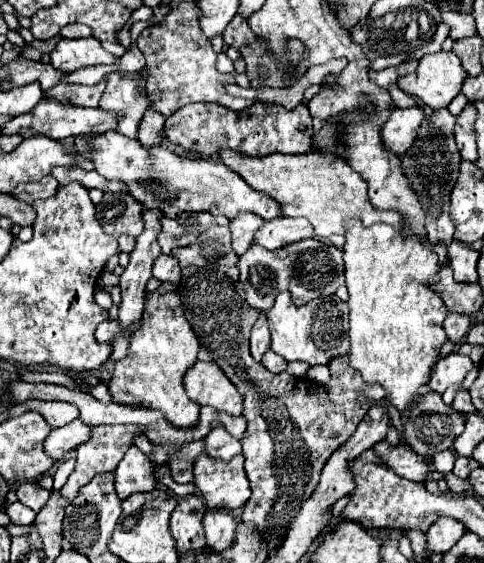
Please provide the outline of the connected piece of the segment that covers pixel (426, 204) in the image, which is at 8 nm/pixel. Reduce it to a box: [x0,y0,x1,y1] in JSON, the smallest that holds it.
[400,108,462,244]

